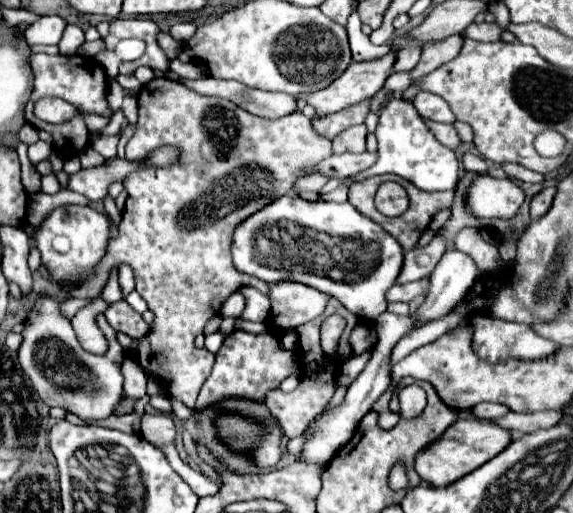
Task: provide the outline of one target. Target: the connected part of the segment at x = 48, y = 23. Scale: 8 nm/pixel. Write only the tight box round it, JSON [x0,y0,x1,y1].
[25,16,67,46]

